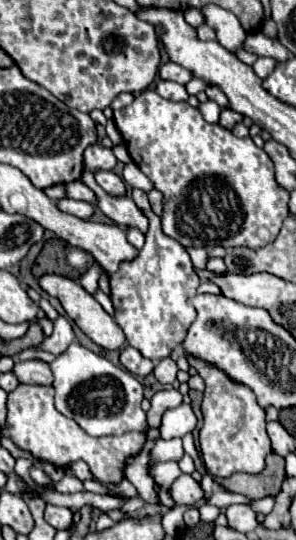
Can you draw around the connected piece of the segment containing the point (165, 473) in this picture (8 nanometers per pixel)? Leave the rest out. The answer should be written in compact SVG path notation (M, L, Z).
M159 462L157 466L151 468L151 474L155 478L155 484L161 486L161 502L171 510L175 506L175 502L169 496L169 486L173 484L173 480L181 474L179 464L177 462Z

